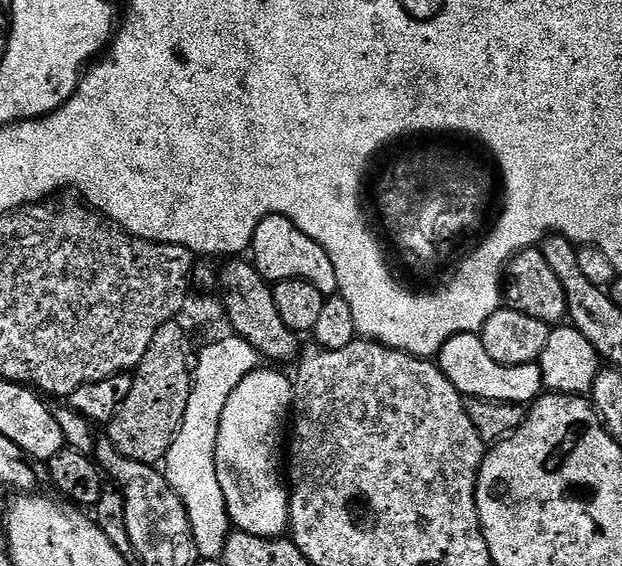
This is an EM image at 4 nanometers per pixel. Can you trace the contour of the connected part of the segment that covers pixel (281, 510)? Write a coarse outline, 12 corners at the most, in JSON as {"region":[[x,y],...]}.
{"region":[[285,371],[245,376],[220,414],[214,461],[231,525],[290,526]]}

